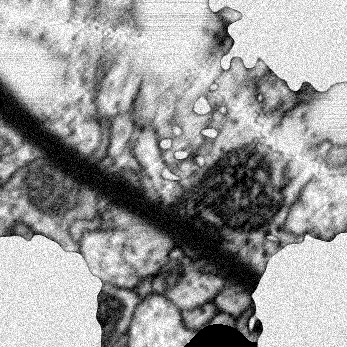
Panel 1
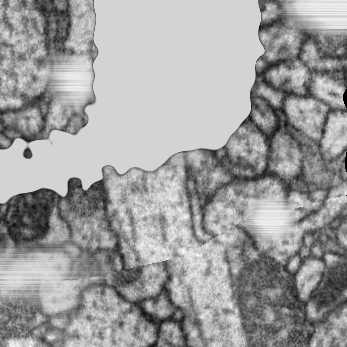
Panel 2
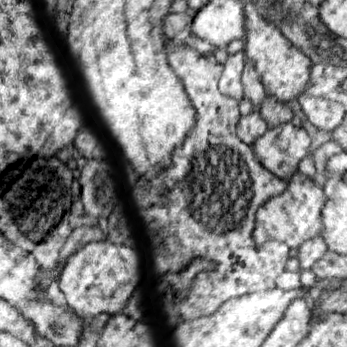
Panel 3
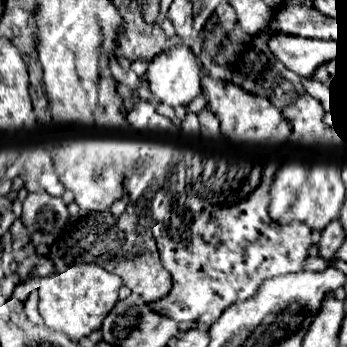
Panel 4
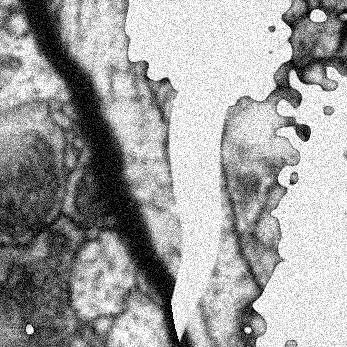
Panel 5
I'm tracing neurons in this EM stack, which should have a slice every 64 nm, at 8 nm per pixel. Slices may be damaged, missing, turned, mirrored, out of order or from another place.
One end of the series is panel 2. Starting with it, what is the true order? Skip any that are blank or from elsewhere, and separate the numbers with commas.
2, 5, 3, 4, 1

